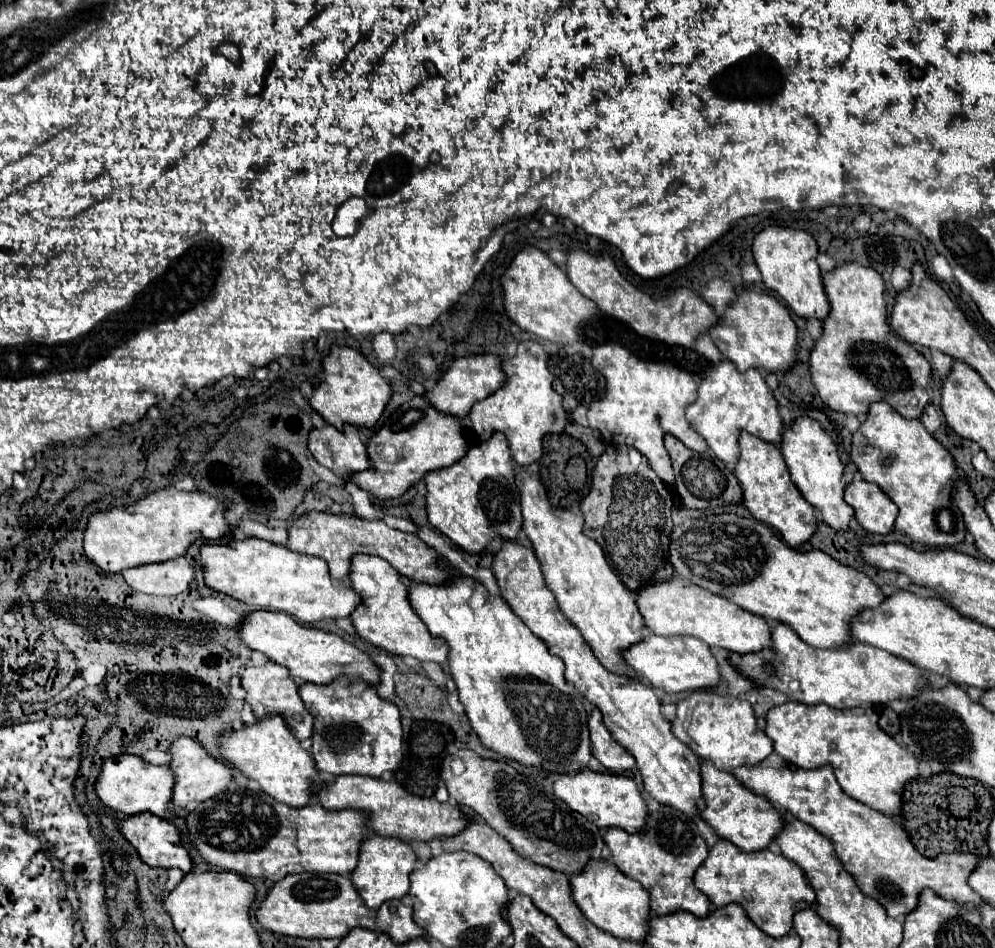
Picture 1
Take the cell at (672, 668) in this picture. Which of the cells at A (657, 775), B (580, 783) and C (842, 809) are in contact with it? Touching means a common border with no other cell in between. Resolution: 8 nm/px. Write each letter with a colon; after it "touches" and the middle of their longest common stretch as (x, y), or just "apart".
A: touches (643, 680)
B: apart
C: apart

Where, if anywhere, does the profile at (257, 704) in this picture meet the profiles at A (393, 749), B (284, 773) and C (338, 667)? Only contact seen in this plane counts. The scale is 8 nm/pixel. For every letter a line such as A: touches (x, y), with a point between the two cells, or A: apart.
A: touches (306, 709)
B: touches (285, 724)
C: touches (285, 668)

